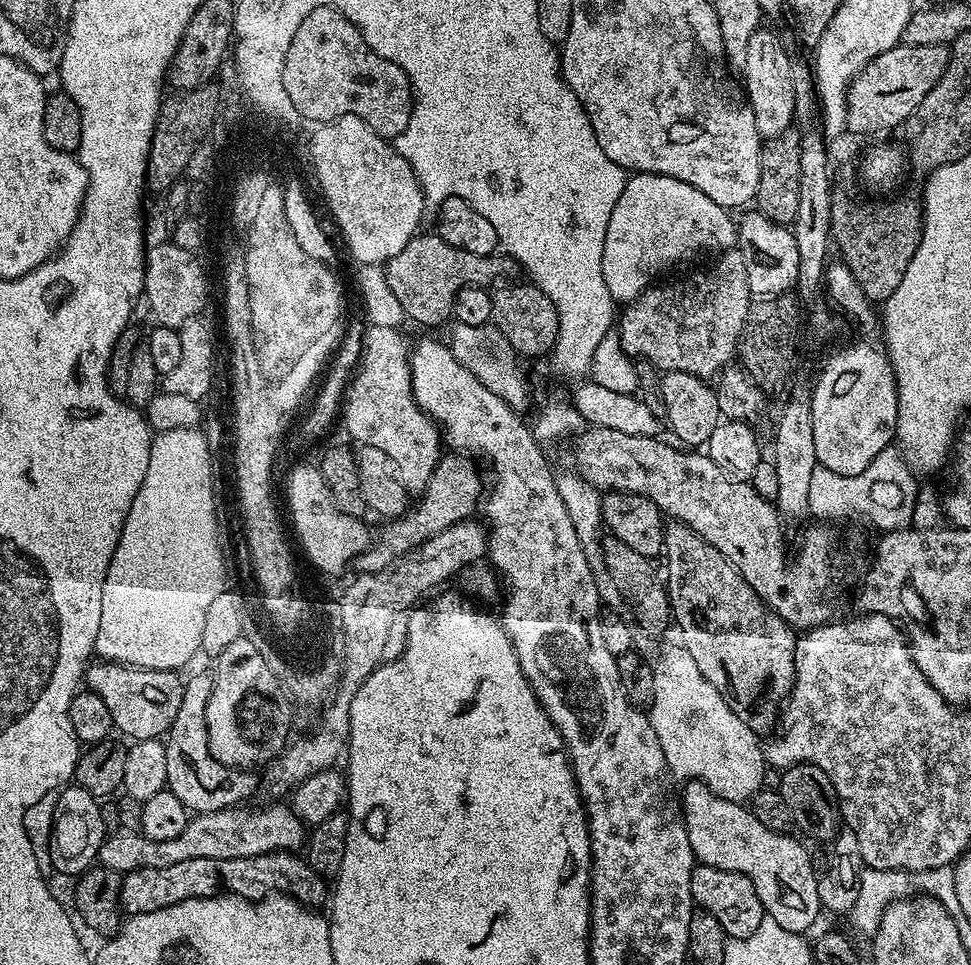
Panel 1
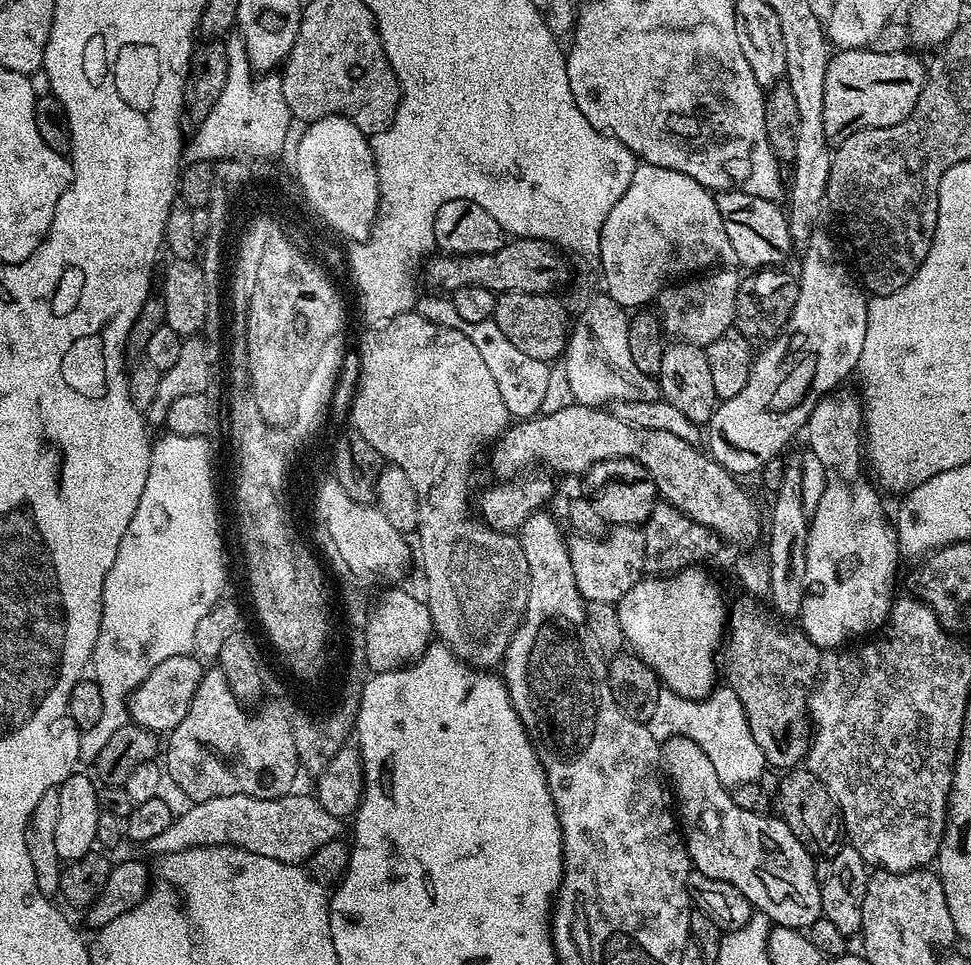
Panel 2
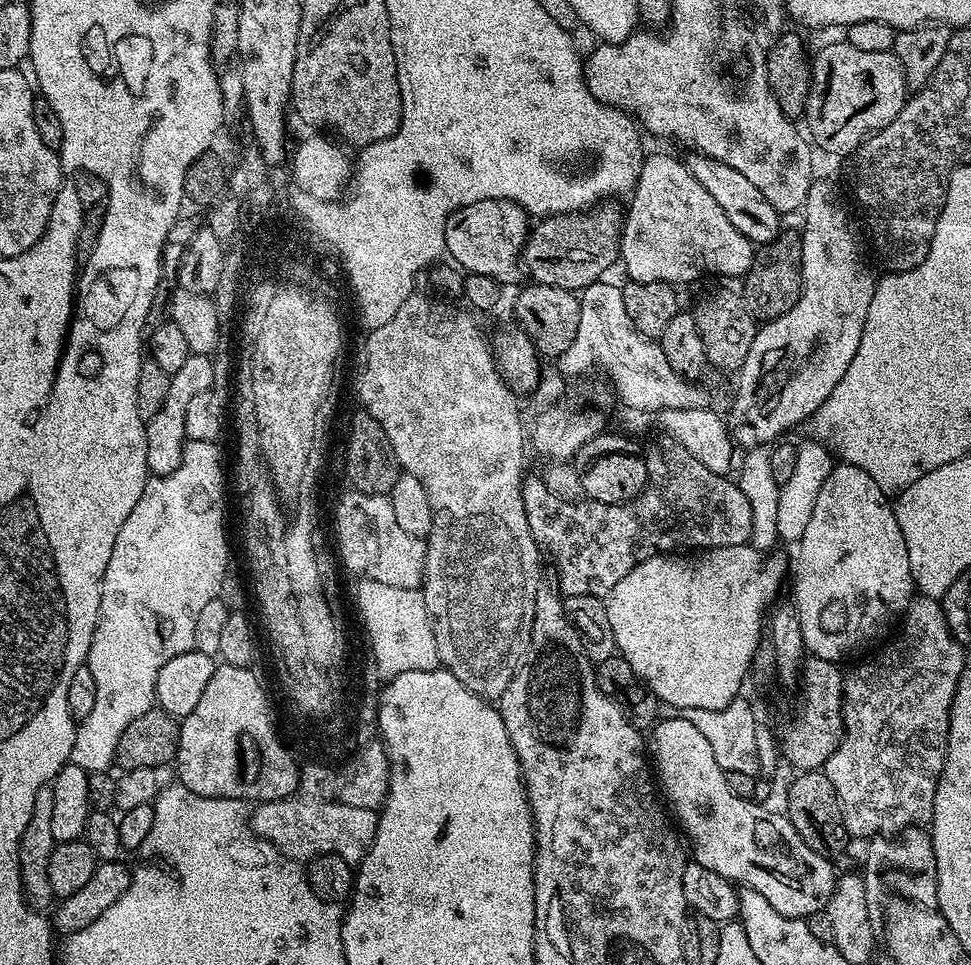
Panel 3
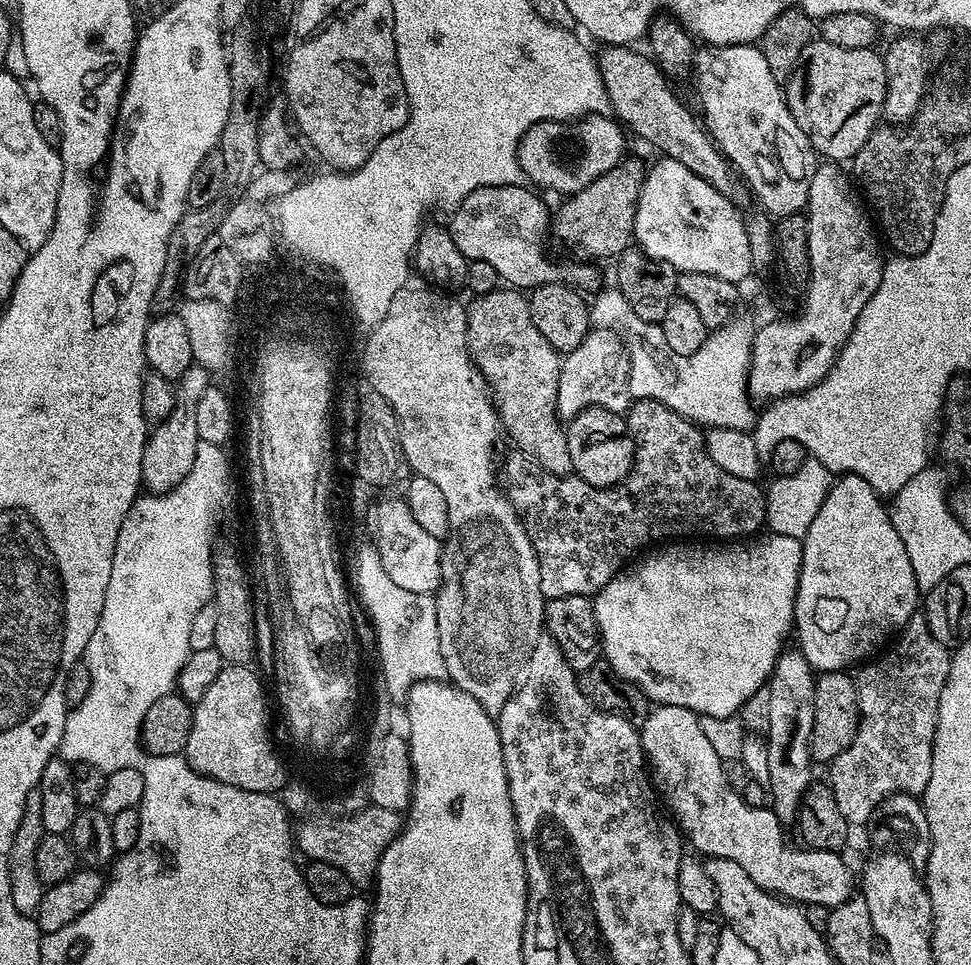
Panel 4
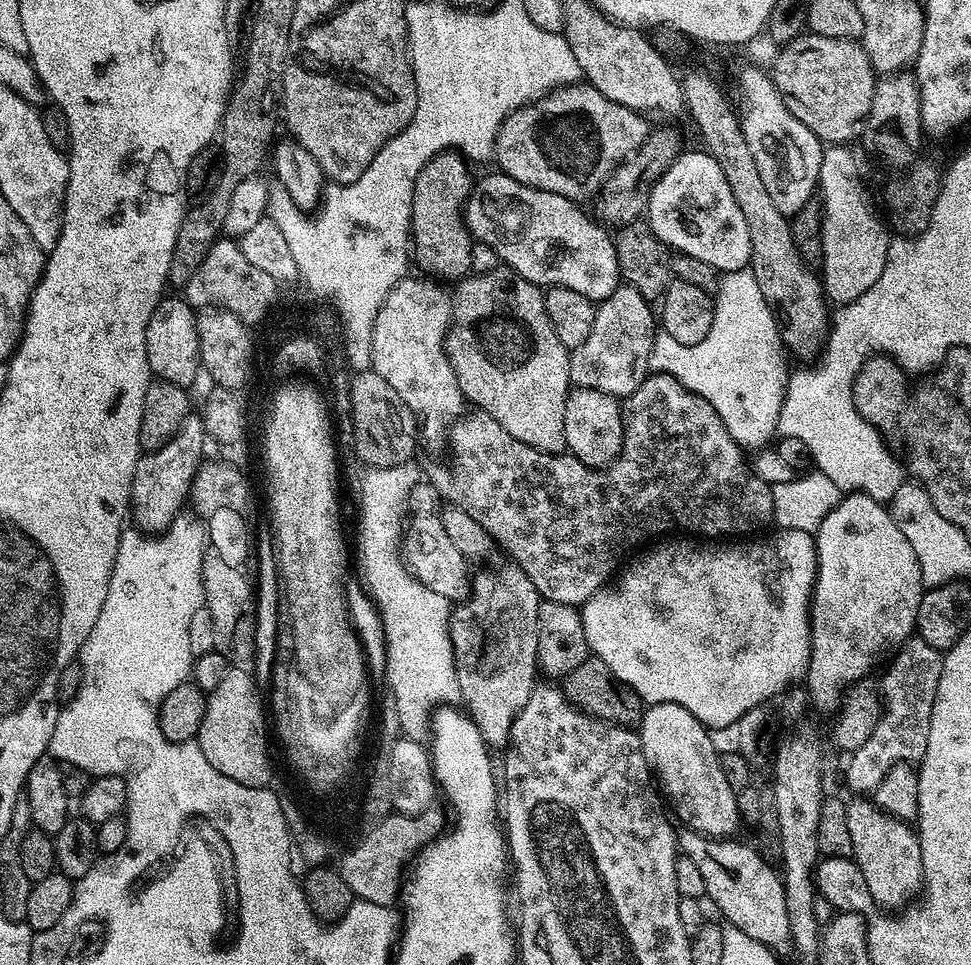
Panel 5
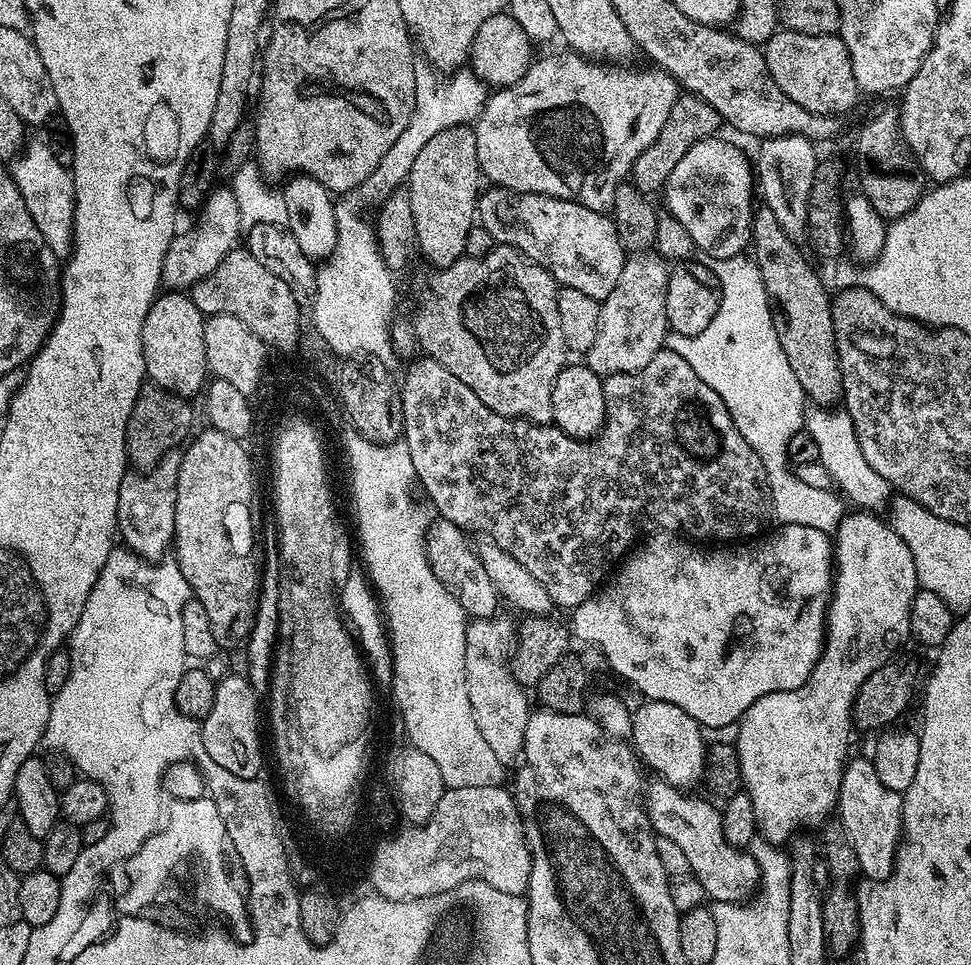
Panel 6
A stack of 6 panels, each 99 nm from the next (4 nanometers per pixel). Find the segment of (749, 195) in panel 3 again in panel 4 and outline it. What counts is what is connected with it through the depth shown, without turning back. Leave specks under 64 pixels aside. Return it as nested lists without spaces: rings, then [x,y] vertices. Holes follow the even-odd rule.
[[[604,46],[599,50],[600,81],[604,84],[611,111],[616,111],[615,119],[629,129],[632,127],[654,147],[661,148],[664,151],[661,153],[667,159],[682,162],[682,166],[694,170],[703,180],[714,185],[723,196],[731,197],[737,180],[733,165],[716,147],[703,123],[697,117],[695,120],[679,98],[668,89],[669,77],[660,71],[659,64],[647,55],[644,57],[632,52],[636,50],[628,46]]]

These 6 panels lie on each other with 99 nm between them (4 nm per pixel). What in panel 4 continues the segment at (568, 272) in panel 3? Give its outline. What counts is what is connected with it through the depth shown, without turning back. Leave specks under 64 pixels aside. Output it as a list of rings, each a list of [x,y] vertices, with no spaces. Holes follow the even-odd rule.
[[[621,159],[615,168],[611,168],[608,172],[603,172],[598,179],[590,182],[590,186],[586,186],[580,192],[571,193],[567,197],[568,200],[560,209],[554,212],[554,232],[557,232],[562,239],[568,244],[577,244],[584,252],[589,252],[592,256],[604,260],[607,256],[611,258],[619,257],[621,252],[625,252],[633,243],[634,237],[634,218],[638,210],[638,198],[642,194],[642,186],[644,185],[644,177],[646,175],[646,164],[640,160]]]

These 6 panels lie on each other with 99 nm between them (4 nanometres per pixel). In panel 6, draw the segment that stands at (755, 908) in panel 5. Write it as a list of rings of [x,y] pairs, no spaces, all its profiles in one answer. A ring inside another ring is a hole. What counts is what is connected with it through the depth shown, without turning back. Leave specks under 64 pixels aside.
[[[657,779],[656,785],[646,792],[646,807],[657,836],[670,838],[686,854],[689,870],[698,883],[704,887],[709,901],[720,904],[738,904],[747,901],[757,891],[760,882],[760,868],[744,848],[736,848],[726,840],[723,833],[721,809],[707,804],[687,791]]]

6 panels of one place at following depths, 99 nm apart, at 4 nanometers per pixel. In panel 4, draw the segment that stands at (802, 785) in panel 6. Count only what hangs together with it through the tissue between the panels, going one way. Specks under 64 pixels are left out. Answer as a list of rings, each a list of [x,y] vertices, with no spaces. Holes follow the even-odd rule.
[[[844,474],[837,480],[829,487],[826,498],[822,502],[822,510],[818,510],[818,514],[814,514],[814,522],[810,522],[810,530],[804,535],[802,541],[804,553],[802,554],[802,566],[800,567],[800,581],[796,591],[794,636],[795,639],[800,639],[798,647],[800,653],[806,658],[806,662],[810,662],[812,669],[820,674],[825,672],[842,672],[851,669],[851,664],[857,663],[856,665],[859,665],[861,662],[867,661],[873,655],[871,652],[887,636],[893,635],[892,637],[895,637],[903,629],[904,625],[907,624],[908,620],[912,616],[917,615],[918,605],[922,600],[922,593],[919,586],[916,585],[916,579],[914,578],[914,570],[910,566],[910,557],[906,554],[906,546],[902,546],[902,538],[898,538],[898,530],[894,530],[892,517],[885,501],[872,489],[870,482],[866,482],[862,478]]]

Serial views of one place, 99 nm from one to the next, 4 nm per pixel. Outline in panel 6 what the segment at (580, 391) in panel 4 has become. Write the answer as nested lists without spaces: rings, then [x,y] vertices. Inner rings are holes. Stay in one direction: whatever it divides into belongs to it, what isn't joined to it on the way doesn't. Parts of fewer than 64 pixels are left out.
[[[655,251],[634,252],[625,259],[622,274],[619,275],[614,290],[601,301],[598,337],[584,358],[588,368],[601,378],[615,373],[637,372],[663,349],[670,330],[666,314],[669,276],[667,261]]]

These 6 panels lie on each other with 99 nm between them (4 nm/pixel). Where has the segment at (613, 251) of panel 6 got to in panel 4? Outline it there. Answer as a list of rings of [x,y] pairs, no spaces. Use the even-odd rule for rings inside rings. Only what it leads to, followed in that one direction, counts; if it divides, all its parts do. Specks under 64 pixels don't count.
[[[503,184],[502,186],[486,186],[474,190],[459,206],[451,213],[452,226],[450,233],[454,246],[461,251],[465,259],[485,260],[494,266],[499,279],[505,285],[516,290],[531,290],[540,287],[541,284],[555,284],[563,282],[569,286],[575,286],[581,293],[588,294],[591,288],[600,284],[600,272],[591,268],[588,264],[551,264],[548,256],[544,253],[544,235],[550,232],[550,208],[543,204],[535,191],[527,192],[524,186],[515,184]]]

